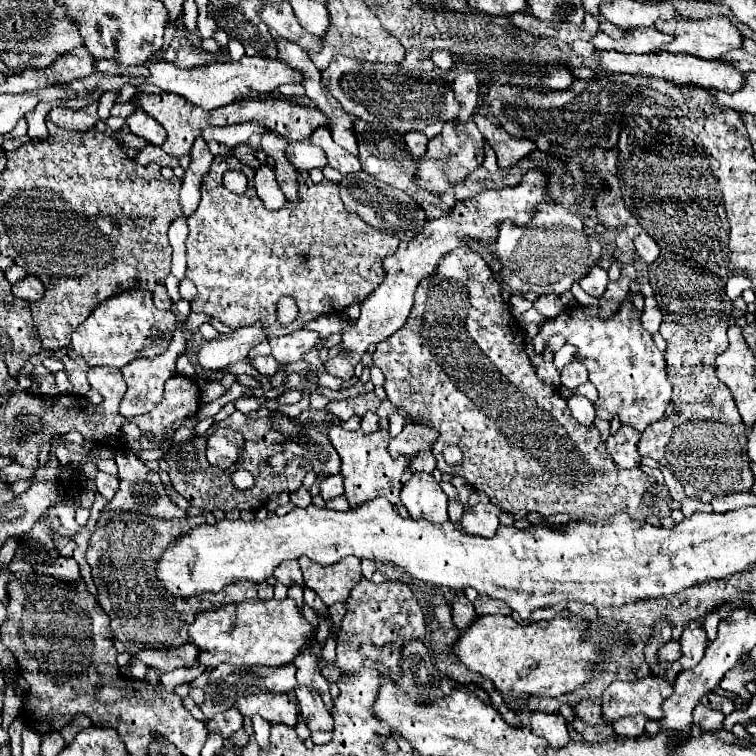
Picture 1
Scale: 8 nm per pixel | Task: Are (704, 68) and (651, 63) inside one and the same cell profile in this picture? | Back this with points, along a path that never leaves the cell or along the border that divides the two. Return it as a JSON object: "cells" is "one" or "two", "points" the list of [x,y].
{"cells":"one","points":[[679,69]]}

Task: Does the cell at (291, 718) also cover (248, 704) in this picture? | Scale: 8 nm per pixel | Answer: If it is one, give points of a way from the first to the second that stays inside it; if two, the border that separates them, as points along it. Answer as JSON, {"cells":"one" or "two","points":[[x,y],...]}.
{"cells":"one","points":[[284,713]]}

